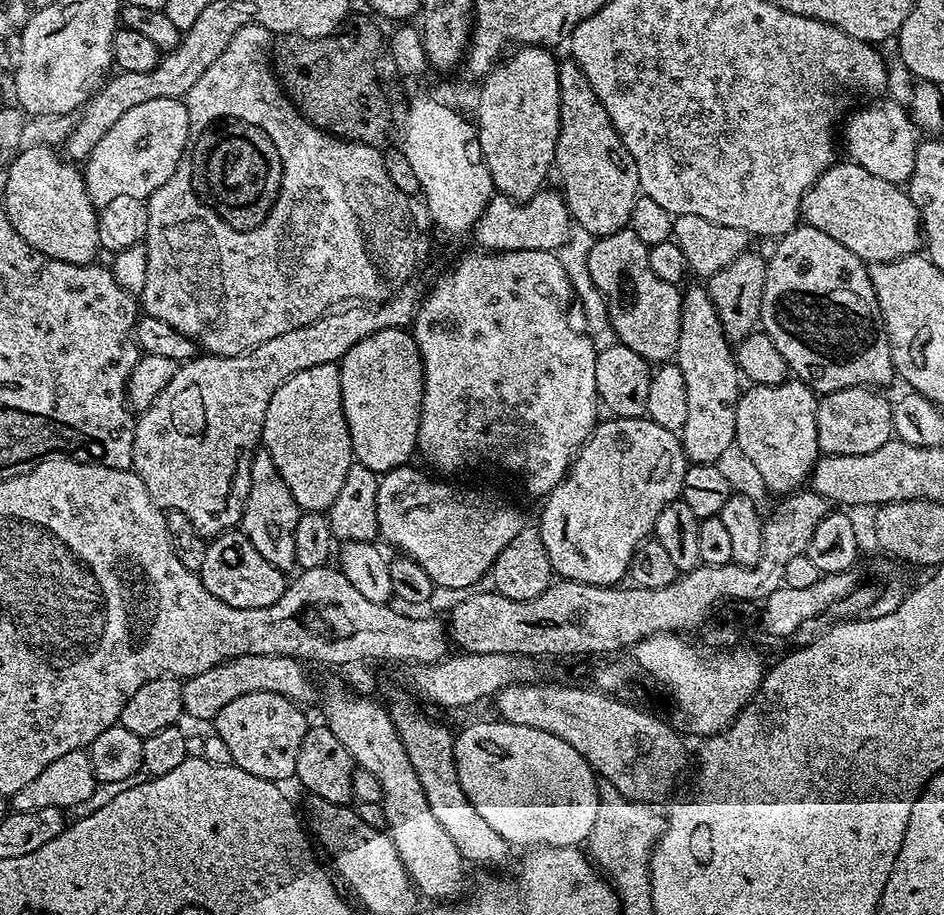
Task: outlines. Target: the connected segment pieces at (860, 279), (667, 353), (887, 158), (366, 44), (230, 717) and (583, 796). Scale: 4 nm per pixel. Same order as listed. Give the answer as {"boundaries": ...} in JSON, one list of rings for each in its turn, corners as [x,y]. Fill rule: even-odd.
{"boundaries":[[[[797,226],[786,235],[779,237],[775,244],[776,249],[773,250],[772,256],[767,257],[768,269],[766,270],[766,286],[762,290],[759,327],[772,339],[774,346],[778,346],[778,354],[782,354],[782,358],[786,358],[789,373],[800,383],[808,385],[816,394],[837,392],[843,388],[857,386],[881,386],[880,384],[888,384],[894,380],[892,351],[888,345],[888,336],[884,332],[884,322],[880,319],[880,307],[878,306],[878,298],[874,294],[869,265],[860,260],[858,254],[846,250],[846,246],[842,246],[842,242],[834,242],[834,238],[830,238],[830,234],[822,234],[822,230],[817,228]]],[[[626,227],[609,236],[593,239],[588,255],[588,266],[594,286],[603,294],[604,301],[608,304],[608,317],[617,341],[630,346],[634,354],[642,354],[642,358],[649,362],[671,361],[678,350],[680,315],[684,305],[682,292],[677,285],[662,282],[662,278],[657,278],[654,270],[650,270],[648,245],[642,242],[642,238],[638,238],[638,234],[634,234],[632,228]]],[[[876,98],[848,120],[844,128],[844,144],[848,147],[847,159],[853,164],[870,170],[877,178],[891,184],[907,185],[914,174],[914,158],[918,143],[918,129],[912,121],[909,109],[892,100]]],[[[364,20],[353,26],[352,33],[343,32],[322,38],[277,35],[271,55],[276,79],[292,105],[315,128],[342,140],[387,149],[388,135],[392,132],[392,112],[376,81],[375,56],[380,52],[380,28]]],[[[255,692],[242,694],[218,710],[214,721],[214,734],[226,742],[230,758],[236,767],[277,782],[292,780],[296,775],[298,750],[302,738],[308,733],[310,721],[304,717],[305,709],[282,694]]],[[[472,724],[455,737],[456,773],[474,810],[509,845],[574,848],[588,839],[598,814],[598,777],[570,746],[546,730],[517,724]]]]}

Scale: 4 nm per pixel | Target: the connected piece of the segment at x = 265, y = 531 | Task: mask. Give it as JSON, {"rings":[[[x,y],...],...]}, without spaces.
{"rings":[[[258,450],[250,462],[250,490],[244,503],[244,516],[239,527],[249,542],[270,562],[270,566],[281,570],[291,569],[296,563],[294,558],[294,526],[298,526],[301,514],[298,502],[290,494],[290,486],[282,482],[282,474],[278,474],[278,466],[274,466],[274,458],[263,450]]]}

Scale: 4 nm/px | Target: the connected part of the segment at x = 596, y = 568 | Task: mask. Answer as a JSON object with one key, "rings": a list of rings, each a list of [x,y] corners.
{"rings":[[[622,416],[607,419],[597,423],[590,438],[580,447],[568,475],[542,500],[544,509],[540,512],[538,527],[553,573],[561,580],[619,585],[623,581],[620,579],[628,576],[634,550],[653,535],[658,514],[662,514],[672,500],[681,499],[682,478],[690,461],[684,454],[679,435],[647,418]]]}

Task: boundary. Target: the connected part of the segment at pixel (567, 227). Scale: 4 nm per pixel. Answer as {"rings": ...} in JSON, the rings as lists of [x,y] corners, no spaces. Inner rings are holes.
{"rings":[[[541,190],[530,199],[519,202],[493,195],[484,212],[478,218],[474,237],[481,249],[490,252],[513,252],[514,250],[542,250],[556,252],[566,242],[574,221],[568,215],[568,207],[559,191]]]}

